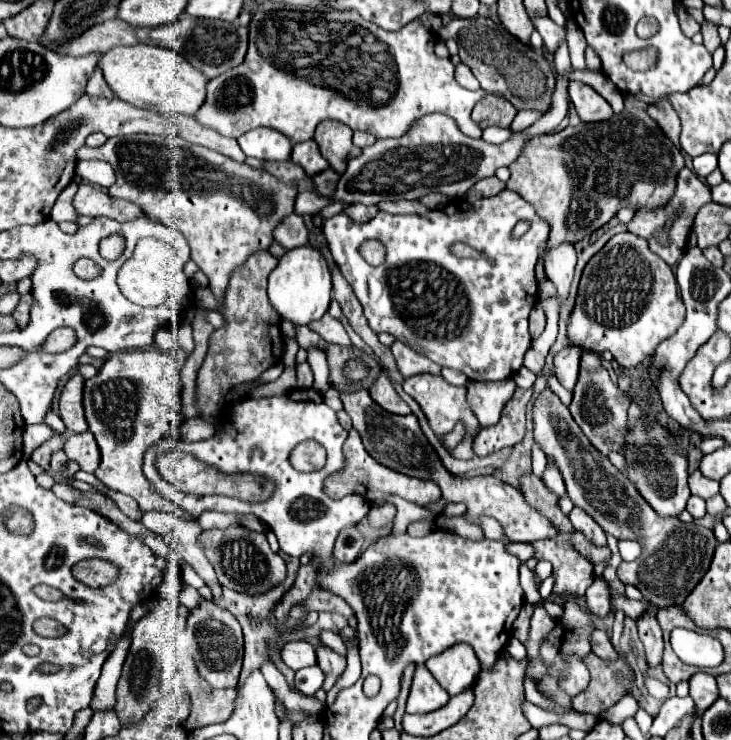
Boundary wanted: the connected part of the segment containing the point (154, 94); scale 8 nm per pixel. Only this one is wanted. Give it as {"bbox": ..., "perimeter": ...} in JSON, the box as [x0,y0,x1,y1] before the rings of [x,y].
{"bbox":[99,45,209,115],"perimeter":[[[155,45],[113,47],[101,57],[99,67],[111,91],[119,99],[135,107],[147,107],[159,113],[195,115],[207,95],[209,79],[199,69],[191,67],[181,55],[165,47]]]}

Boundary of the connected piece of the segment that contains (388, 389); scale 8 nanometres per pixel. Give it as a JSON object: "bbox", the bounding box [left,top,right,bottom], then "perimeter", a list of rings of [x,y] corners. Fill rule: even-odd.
{"bbox":[369,375,411,415],"perimeter":[[[381,375],[381,377],[375,381],[375,385],[371,387],[369,393],[371,393],[373,401],[379,403],[379,405],[381,405],[385,411],[389,411],[389,413],[401,413],[401,415],[409,415],[409,413],[411,413],[409,405],[397,395],[397,391],[393,389],[391,381],[387,379],[387,375]]]}

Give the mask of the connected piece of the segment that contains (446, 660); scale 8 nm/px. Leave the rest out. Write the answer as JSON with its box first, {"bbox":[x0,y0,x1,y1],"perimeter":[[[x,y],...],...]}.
{"bbox":[425,643,481,695],"perimeter":[[[459,643],[455,647],[449,647],[447,651],[431,657],[425,667],[431,671],[431,675],[437,679],[439,685],[449,695],[459,695],[475,685],[475,679],[481,671],[479,659],[467,643]]]}

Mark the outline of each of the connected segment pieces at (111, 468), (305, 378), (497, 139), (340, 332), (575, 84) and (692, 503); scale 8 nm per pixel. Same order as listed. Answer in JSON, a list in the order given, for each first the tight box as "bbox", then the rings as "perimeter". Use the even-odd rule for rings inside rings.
[{"bbox":[83,349,191,519],"perimeter":[[[157,349],[113,353],[99,373],[85,381],[83,405],[89,429],[101,449],[101,465],[95,475],[103,484],[113,491],[131,495],[139,503],[141,511],[169,511],[183,519],[191,519],[191,515],[181,507],[175,507],[171,499],[163,499],[163,495],[153,491],[141,471],[145,449],[161,437],[173,433],[185,419],[181,405],[183,385],[179,377],[185,359],[187,355],[183,349],[179,349],[177,355]]]},{"bbox":[296,363,314,388],"perimeter":[[[301,363],[296,367],[297,371],[297,387],[309,388],[312,387],[314,377],[309,363]]]},{"bbox":[483,127,511,145],"perimeter":[[[487,127],[485,131],[483,131],[483,141],[489,141],[489,143],[495,143],[495,145],[499,145],[499,143],[503,143],[503,141],[507,141],[511,137],[511,131],[509,129],[501,129],[501,127]]]},{"bbox":[309,313,351,345],"perimeter":[[[329,313],[323,315],[323,319],[315,321],[315,323],[309,323],[309,329],[313,329],[315,333],[319,333],[327,343],[341,343],[341,345],[351,345],[343,325],[333,319]]]},{"bbox":[569,81,613,123],"perimeter":[[[571,81],[569,83],[569,97],[577,109],[577,115],[585,123],[605,121],[613,115],[611,105],[591,85],[585,85],[581,81]]]},{"bbox":[687,495,705,519],"perimeter":[[[691,495],[687,501],[687,511],[693,515],[693,519],[699,519],[705,515],[705,501],[697,495]]]}]

